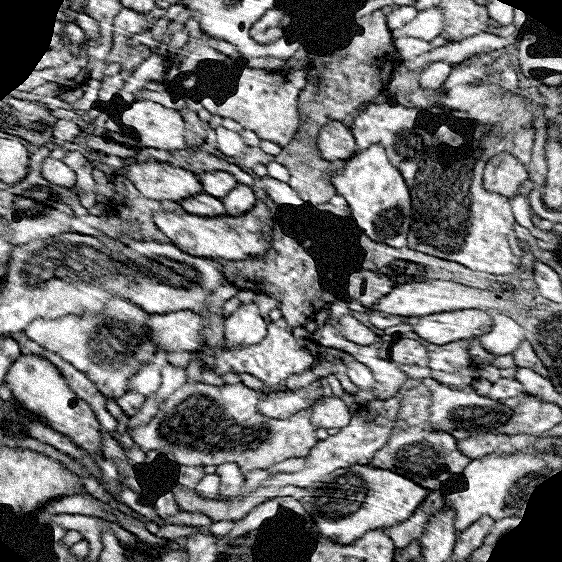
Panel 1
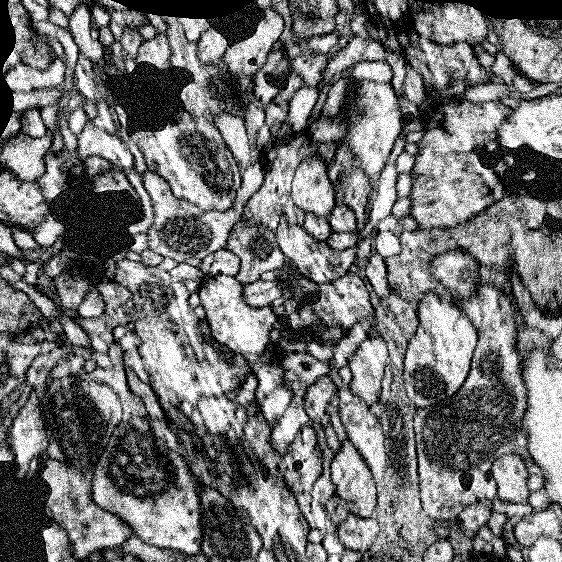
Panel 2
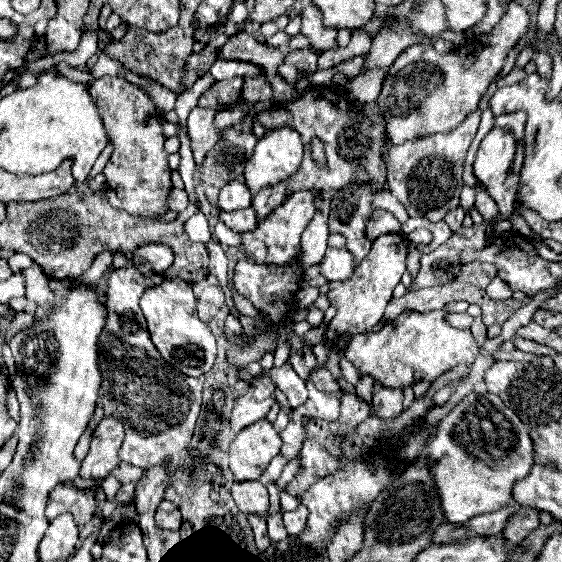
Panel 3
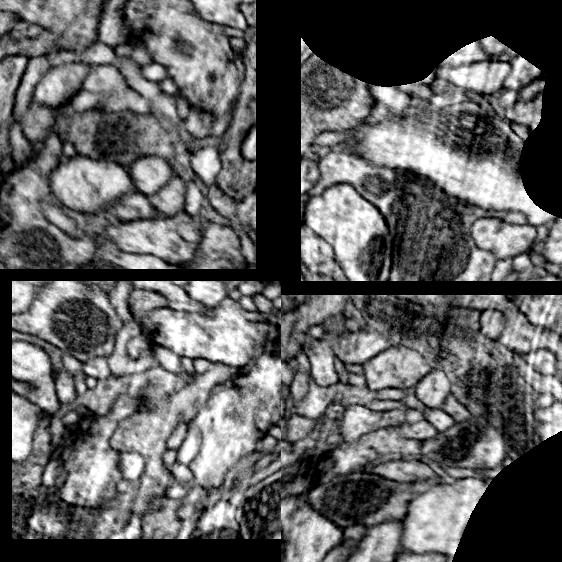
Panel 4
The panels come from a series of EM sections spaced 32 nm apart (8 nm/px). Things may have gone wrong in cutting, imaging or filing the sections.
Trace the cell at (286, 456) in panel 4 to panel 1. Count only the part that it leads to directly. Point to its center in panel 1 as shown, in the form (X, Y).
(330, 412)

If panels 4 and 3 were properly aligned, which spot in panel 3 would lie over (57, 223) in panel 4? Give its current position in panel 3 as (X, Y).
(321, 151)

